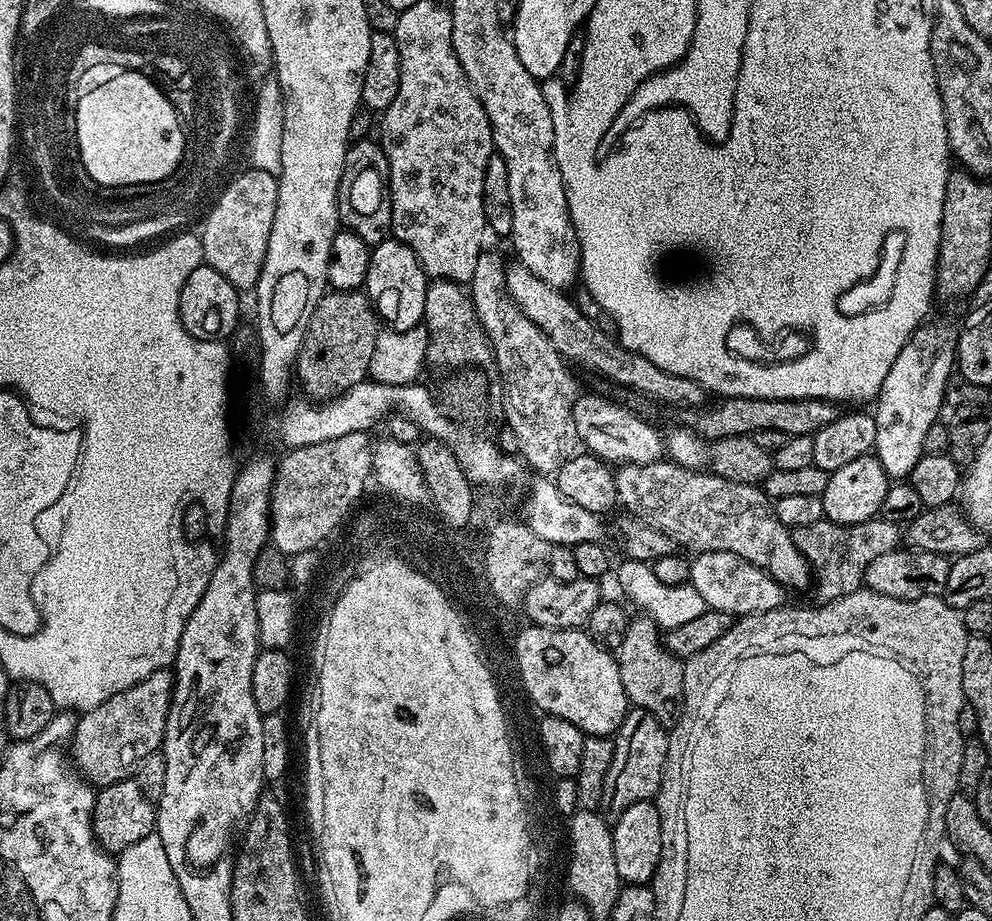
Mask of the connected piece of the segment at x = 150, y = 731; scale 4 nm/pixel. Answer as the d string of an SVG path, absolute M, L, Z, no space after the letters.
M168 668L150 674L147 680L138 682L102 702L94 710L83 713L76 721L76 729L70 741L70 759L77 772L97 789L110 786L114 782L122 782L135 777L138 762L146 758L146 754L161 751L166 730L166 718L172 705L172 686L174 676Z

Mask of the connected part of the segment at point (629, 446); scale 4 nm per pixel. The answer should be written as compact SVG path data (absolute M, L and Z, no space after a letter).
M581 394L574 402L574 426L581 445L591 455L613 465L653 464L665 455L661 433L656 433L640 416L635 416L628 408L607 400L604 396Z

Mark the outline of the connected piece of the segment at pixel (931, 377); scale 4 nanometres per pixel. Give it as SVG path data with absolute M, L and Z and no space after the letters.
M929 319L916 328L906 346L902 346L898 358L894 358L894 366L890 366L890 374L886 374L882 382L874 400L874 455L882 462L882 470L886 470L889 478L911 477L914 466L918 466L921 456L925 455L926 430L941 419L944 391L958 364L957 339L957 325L952 325L948 320Z

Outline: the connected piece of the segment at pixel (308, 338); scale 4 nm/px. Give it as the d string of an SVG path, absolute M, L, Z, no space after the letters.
M325 291L318 306L314 306L314 314L310 314L310 326L306 326L304 341L296 356L294 376L298 384L300 380L304 391L301 393L313 402L323 402L361 384L368 376L374 342L381 330L372 301L363 291Z

